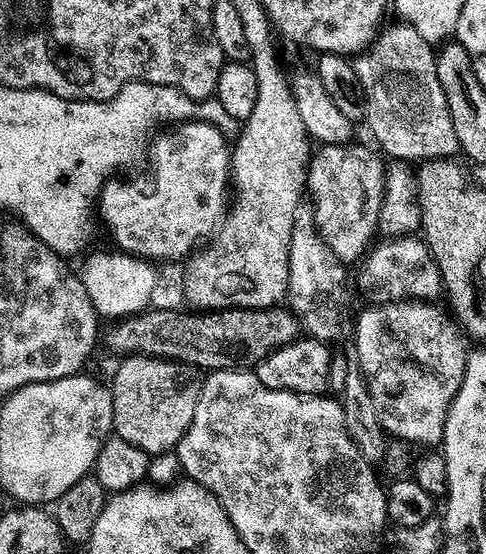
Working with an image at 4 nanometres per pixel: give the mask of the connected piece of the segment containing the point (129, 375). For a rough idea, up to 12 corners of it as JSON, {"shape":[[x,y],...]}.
{"shape":[[128,355],[110,380],[112,429],[149,455],[175,450],[202,373]]}

